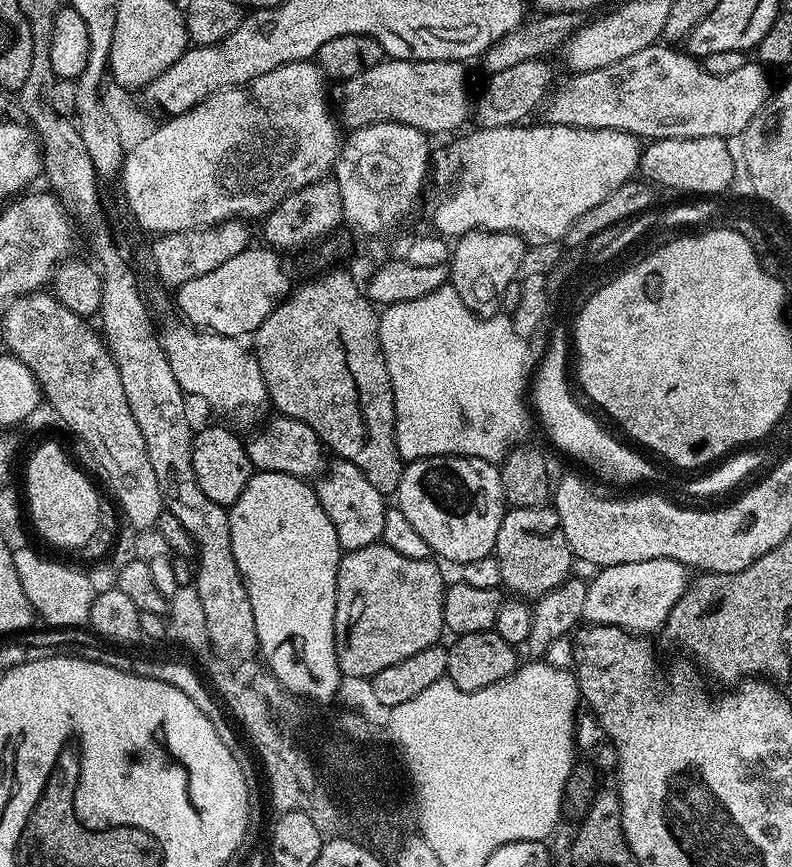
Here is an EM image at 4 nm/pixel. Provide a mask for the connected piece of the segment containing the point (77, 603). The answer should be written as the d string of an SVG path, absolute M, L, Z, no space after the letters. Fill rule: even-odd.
M16 548L13 551L14 570L18 570L18 582L22 582L22 591L30 602L33 613L56 628L76 628L88 624L88 615L92 605L93 577L71 568L68 564L59 564L56 560L43 560L32 548Z

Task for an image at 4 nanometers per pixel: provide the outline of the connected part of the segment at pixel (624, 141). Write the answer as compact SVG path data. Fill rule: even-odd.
M539 122L527 126L481 128L456 140L448 148L448 156L435 157L434 180L444 184L456 172L456 185L436 204L432 224L445 238L459 238L467 232L514 232L524 237L525 245L552 244L563 241L576 219L586 210L606 202L618 186L637 175L642 144L637 137L609 128L575 128Z

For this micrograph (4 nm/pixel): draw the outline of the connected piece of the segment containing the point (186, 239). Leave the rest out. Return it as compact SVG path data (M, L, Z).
M243 219L223 220L221 224L213 224L210 228L191 228L190 230L178 230L166 232L155 237L152 244L152 268L156 276L164 284L169 284L172 290L181 284L190 282L190 278L202 278L202 274L210 274L234 258L234 254L242 254L244 248L249 247L248 228Z

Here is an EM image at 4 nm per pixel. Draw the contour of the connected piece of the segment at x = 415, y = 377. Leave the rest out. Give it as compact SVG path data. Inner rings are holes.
M445 286L434 290L432 294L426 294L424 298L414 298L412 302L389 304L379 313L379 318L381 349L385 354L385 362L389 368L390 382L393 388L393 404L396 411L396 445L400 459L411 462L427 456L473 456L495 465L503 462L513 447L523 441L520 439L524 436L524 427L528 424L528 416L530 420L530 408L526 403L526 389L530 384L529 341L520 336L518 330L514 330L511 315L476 316L468 309L466 302L462 302L462 298L458 298L454 289Z

